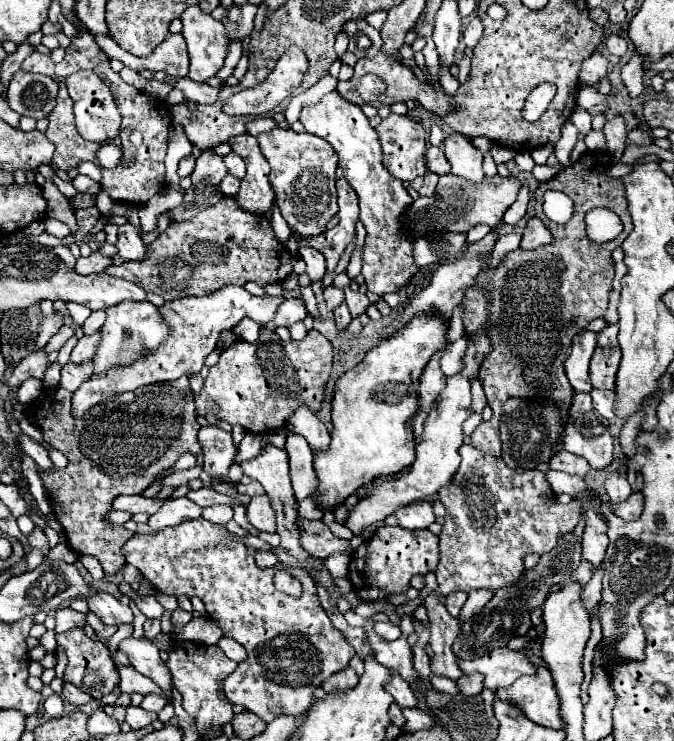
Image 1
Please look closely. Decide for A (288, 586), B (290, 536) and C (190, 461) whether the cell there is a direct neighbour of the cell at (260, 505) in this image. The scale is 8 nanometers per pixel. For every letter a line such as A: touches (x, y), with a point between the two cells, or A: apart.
A: apart
B: touches (273, 510)
C: apart

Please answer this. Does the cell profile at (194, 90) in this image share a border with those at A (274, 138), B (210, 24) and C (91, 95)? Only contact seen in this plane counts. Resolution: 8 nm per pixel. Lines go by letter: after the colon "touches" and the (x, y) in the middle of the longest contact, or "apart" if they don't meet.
A: apart
B: touches (196, 81)
C: apart

